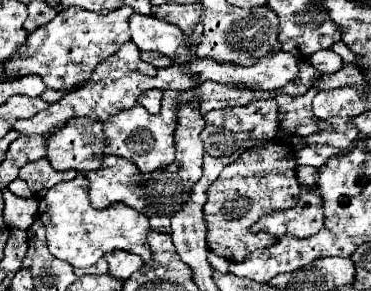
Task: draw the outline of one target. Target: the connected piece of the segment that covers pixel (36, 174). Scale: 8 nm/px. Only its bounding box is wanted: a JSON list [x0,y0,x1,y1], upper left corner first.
[20,159,74,195]

